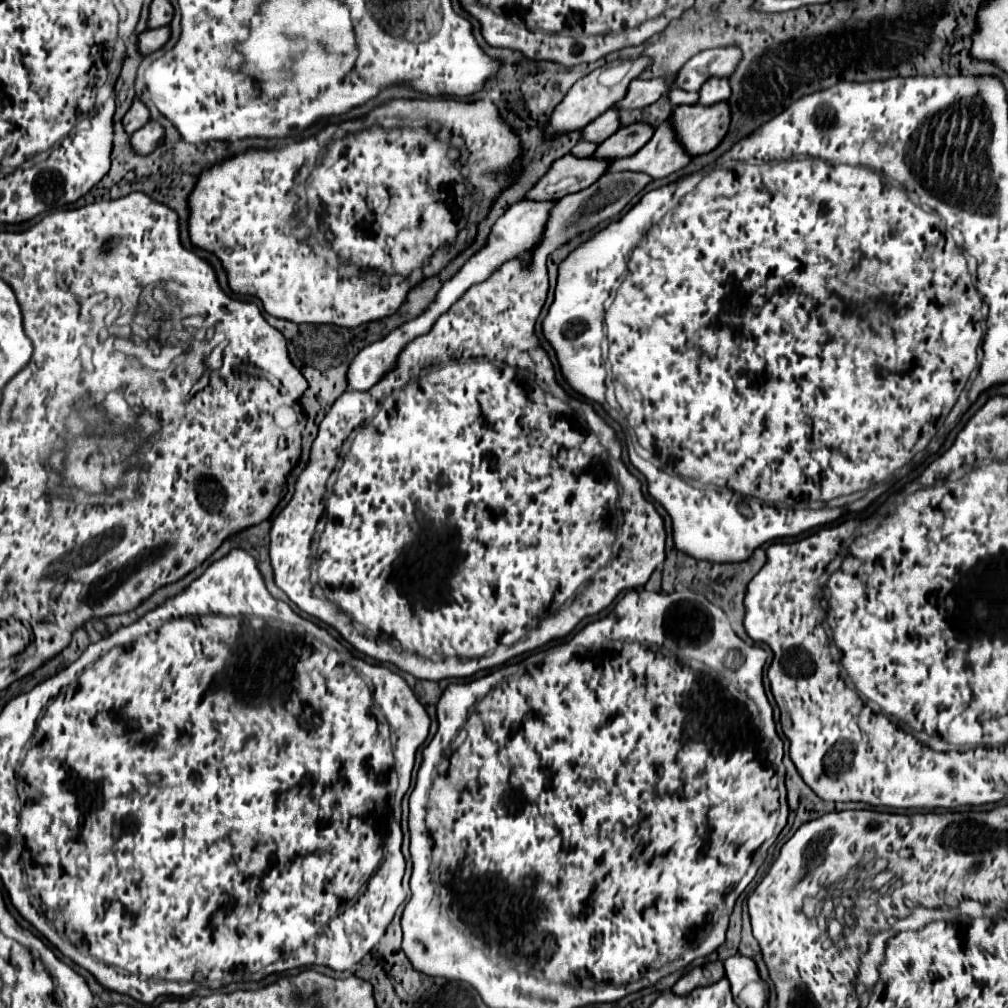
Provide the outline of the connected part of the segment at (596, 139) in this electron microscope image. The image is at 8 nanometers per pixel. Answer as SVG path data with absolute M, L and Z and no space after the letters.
M607 110L599 118L595 118L589 126L581 130L581 140L601 144L607 140L611 134L615 134L619 128L619 114L613 114L613 110Z

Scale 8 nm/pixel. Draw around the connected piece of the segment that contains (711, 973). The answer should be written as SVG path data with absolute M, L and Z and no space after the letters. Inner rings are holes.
M715 960L715 962L703 964L703 966L695 966L691 972L681 976L677 980L677 984L673 986L673 992L683 996L683 994L689 994L693 988L715 984L721 978L723 978L723 962Z

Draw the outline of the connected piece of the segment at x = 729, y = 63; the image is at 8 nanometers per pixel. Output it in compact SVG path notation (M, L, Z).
M705 50L693 56L675 78L675 88L685 92L699 92L709 78L727 78L737 64L737 50Z

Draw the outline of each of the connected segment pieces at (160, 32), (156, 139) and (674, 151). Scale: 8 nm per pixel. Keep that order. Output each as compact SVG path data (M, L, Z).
M163 26L163 28L155 28L155 30L145 30L139 34L139 44L137 44L137 50L141 56L147 56L155 50L159 50L167 40L169 40L169 26Z
M151 120L131 136L131 146L133 146L135 154L147 156L159 146L161 140L163 140L163 128Z
M665 120L653 134L651 142L647 142L637 154L621 160L613 160L607 168L607 174L613 172L643 172L653 180L667 178L669 174L685 168L689 164L689 156L673 142L673 130L669 130L669 120Z

